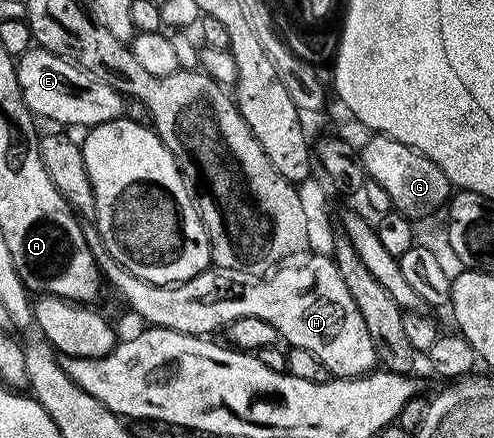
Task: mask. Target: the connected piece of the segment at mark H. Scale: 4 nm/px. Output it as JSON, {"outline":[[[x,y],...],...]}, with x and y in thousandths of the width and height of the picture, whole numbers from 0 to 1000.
{"outline":[[[188,498],[162,500],[162,521],[174,559],[182,564],[196,610],[204,619],[209,639],[219,644],[243,669],[257,696],[287,728],[291,737],[310,747],[352,751],[356,758],[385,760],[387,765],[419,767],[433,753],[460,749],[464,740],[490,724],[524,724],[555,744],[561,767],[589,795],[615,797],[632,808],[662,838],[674,863],[715,865],[743,856],[759,845],[765,822],[749,760],[733,715],[709,674],[700,646],[692,642],[690,623],[670,584],[640,580],[630,573],[589,575],[571,591],[565,605],[545,626],[543,637],[514,642],[488,651],[476,621],[457,621],[443,614],[423,614],[395,628],[385,642],[362,648],[318,648],[281,635],[263,623],[215,568],[202,525],[194,518]]]}

